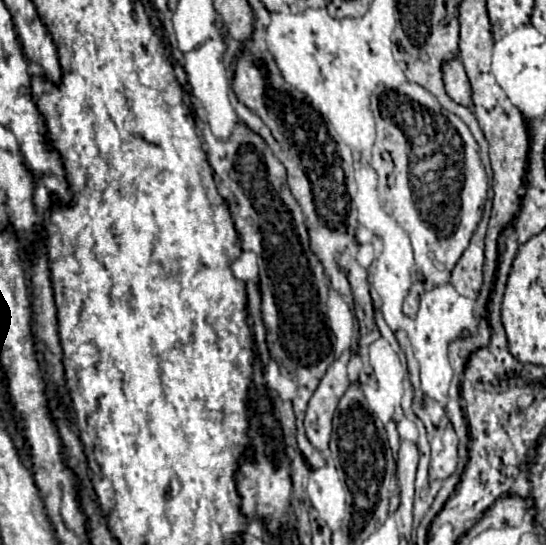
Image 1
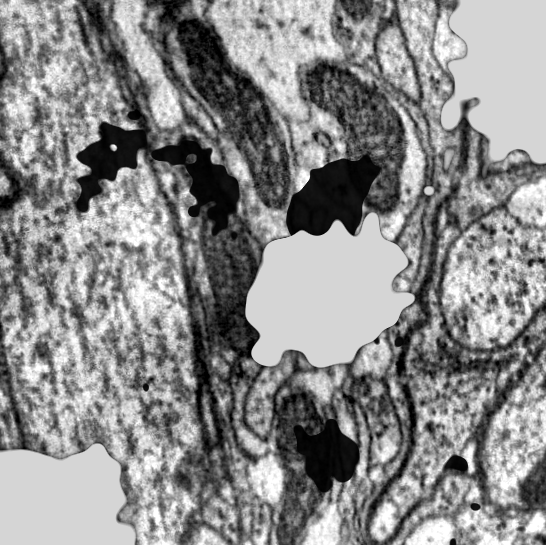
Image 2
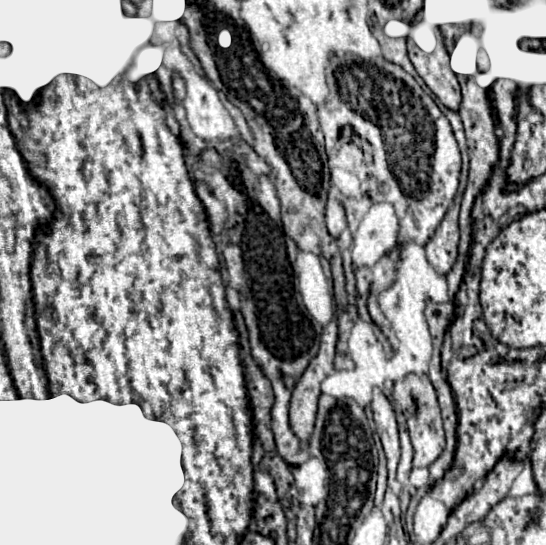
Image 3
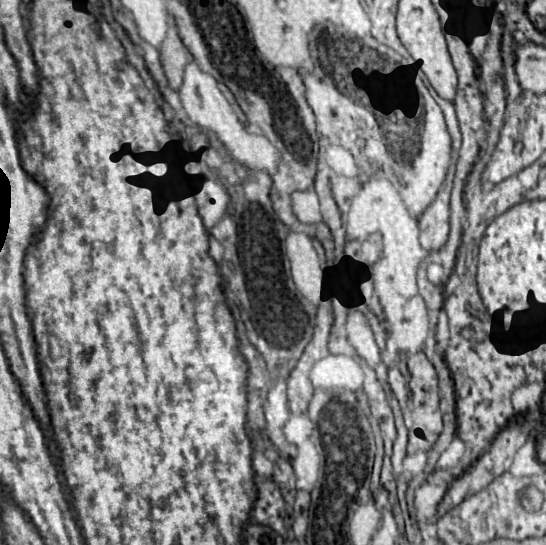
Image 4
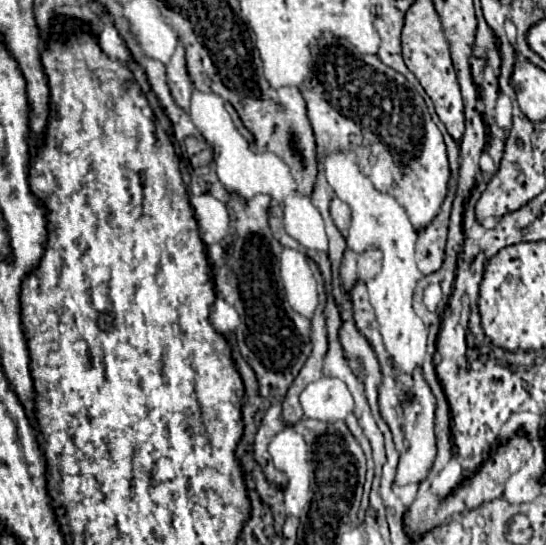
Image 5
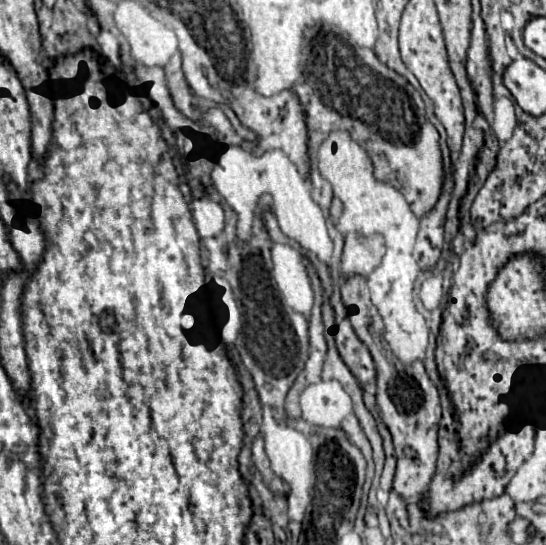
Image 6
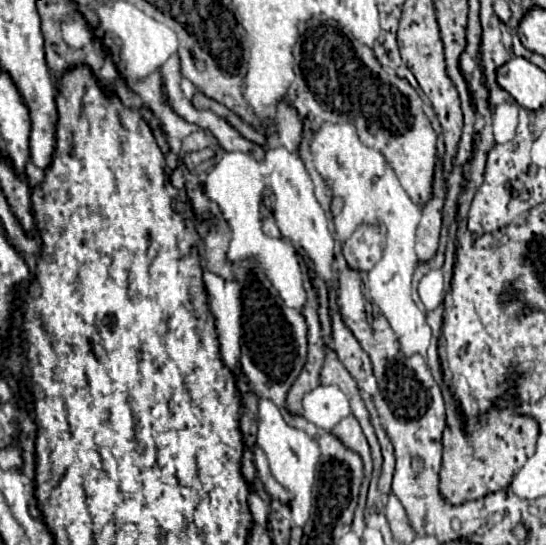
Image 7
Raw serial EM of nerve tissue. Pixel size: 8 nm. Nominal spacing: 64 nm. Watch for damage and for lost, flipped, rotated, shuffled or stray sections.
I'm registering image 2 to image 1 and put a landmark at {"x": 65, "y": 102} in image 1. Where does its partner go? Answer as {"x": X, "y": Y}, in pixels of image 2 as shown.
{"x": 4, "y": 85}

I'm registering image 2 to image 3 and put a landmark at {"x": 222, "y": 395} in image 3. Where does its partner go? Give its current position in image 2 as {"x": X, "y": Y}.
{"x": 181, "y": 392}

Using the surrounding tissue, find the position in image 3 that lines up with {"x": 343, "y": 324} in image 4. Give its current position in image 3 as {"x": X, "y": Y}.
{"x": 348, "y": 342}

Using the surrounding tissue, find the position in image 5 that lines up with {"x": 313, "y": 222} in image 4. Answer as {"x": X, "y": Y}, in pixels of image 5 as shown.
{"x": 313, "y": 243}

